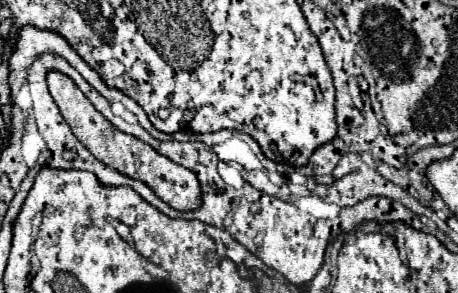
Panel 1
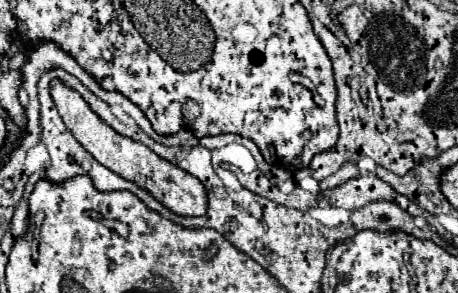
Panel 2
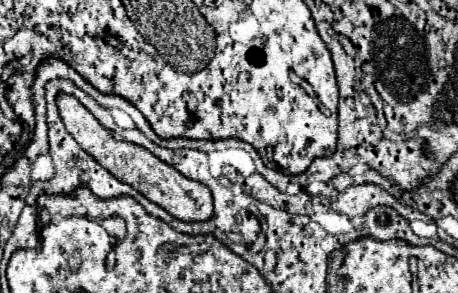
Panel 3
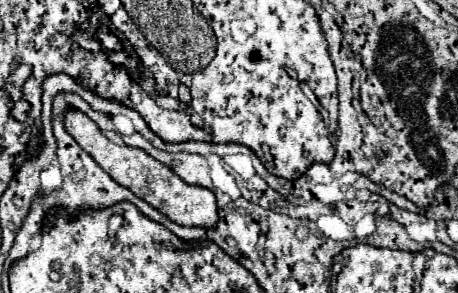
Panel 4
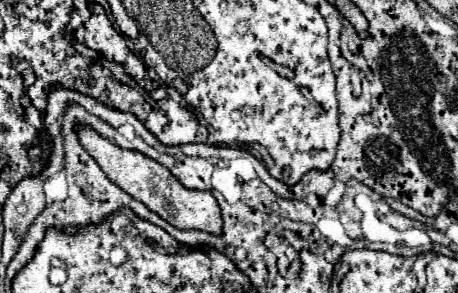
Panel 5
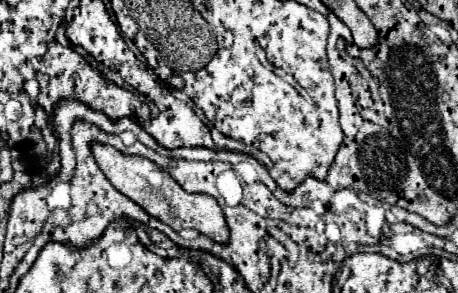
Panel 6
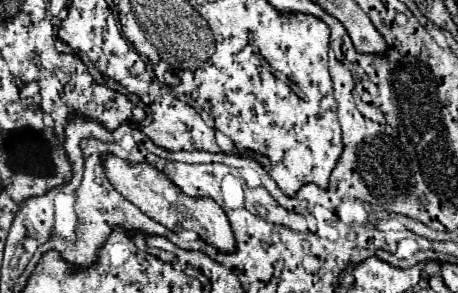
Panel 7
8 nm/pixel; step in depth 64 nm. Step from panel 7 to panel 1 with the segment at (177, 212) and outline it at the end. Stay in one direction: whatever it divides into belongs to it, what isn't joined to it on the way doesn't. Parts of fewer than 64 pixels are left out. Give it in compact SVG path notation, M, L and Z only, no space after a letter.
M48 72L46 76L50 94L54 98L54 102L60 108L60 114L66 118L68 126L72 128L74 136L106 166L130 176L130 178L138 178L142 182L146 182L166 204L170 204L172 208L184 212L184 210L196 210L200 206L200 184L196 180L196 174L190 172L188 168L172 162L170 158L162 156L160 152L156 152L150 144L120 132L118 128L114 128L94 106L92 102L82 94L82 90L74 84L72 78L68 78L62 72Z

